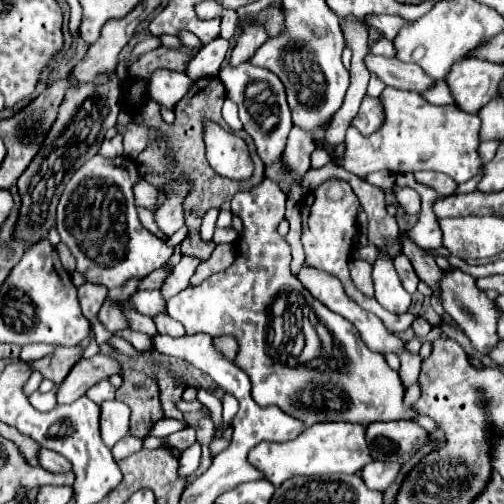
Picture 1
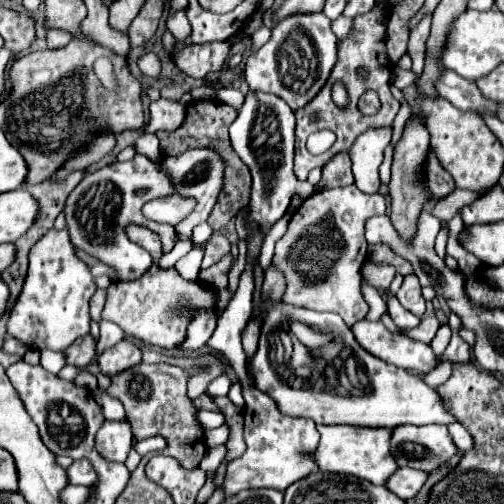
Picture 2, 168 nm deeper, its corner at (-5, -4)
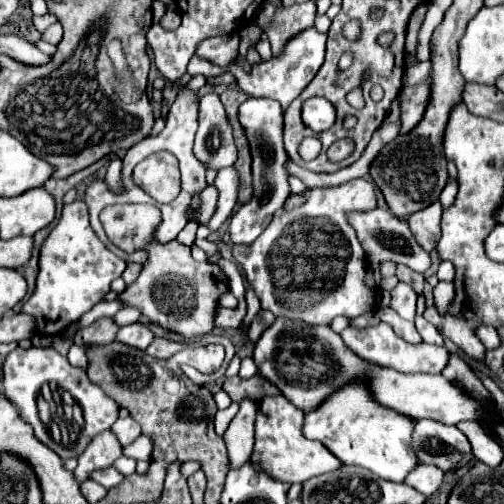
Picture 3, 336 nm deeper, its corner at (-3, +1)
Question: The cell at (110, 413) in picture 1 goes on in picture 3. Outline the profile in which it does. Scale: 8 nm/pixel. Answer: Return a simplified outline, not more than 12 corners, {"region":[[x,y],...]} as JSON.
{"region":[[111,431],[97,435],[73,471],[81,485],[123,455]]}

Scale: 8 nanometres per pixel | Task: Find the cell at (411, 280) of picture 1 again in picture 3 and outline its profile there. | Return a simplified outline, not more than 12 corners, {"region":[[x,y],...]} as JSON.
{"region":[[407,283],[391,291],[391,309],[415,319],[417,295]]}

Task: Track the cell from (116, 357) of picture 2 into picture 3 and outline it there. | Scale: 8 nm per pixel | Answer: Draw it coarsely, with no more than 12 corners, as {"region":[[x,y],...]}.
{"region":[[145,323],[121,327],[117,341],[147,349],[153,333]]}

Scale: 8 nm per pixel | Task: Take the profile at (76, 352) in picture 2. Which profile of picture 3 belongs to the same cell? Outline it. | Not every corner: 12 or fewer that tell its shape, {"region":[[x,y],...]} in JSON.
{"region":[[101,317],[81,329],[77,345],[113,341],[119,325],[113,317]]}

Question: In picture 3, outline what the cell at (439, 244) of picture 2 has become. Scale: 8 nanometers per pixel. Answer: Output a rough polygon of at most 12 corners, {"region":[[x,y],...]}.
{"region":[[448,178],[439,201],[444,208],[453,204],[458,183]]}

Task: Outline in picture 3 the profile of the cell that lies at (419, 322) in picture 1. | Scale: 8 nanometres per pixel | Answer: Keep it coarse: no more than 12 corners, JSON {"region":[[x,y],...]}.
{"region":[[423,317],[415,327],[425,343],[443,345],[443,335]]}

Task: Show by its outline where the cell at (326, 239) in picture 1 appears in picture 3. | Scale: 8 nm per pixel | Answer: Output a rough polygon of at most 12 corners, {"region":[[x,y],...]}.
{"region":[[375,185],[305,189],[231,253],[265,311],[329,325],[377,305],[347,211]]}

